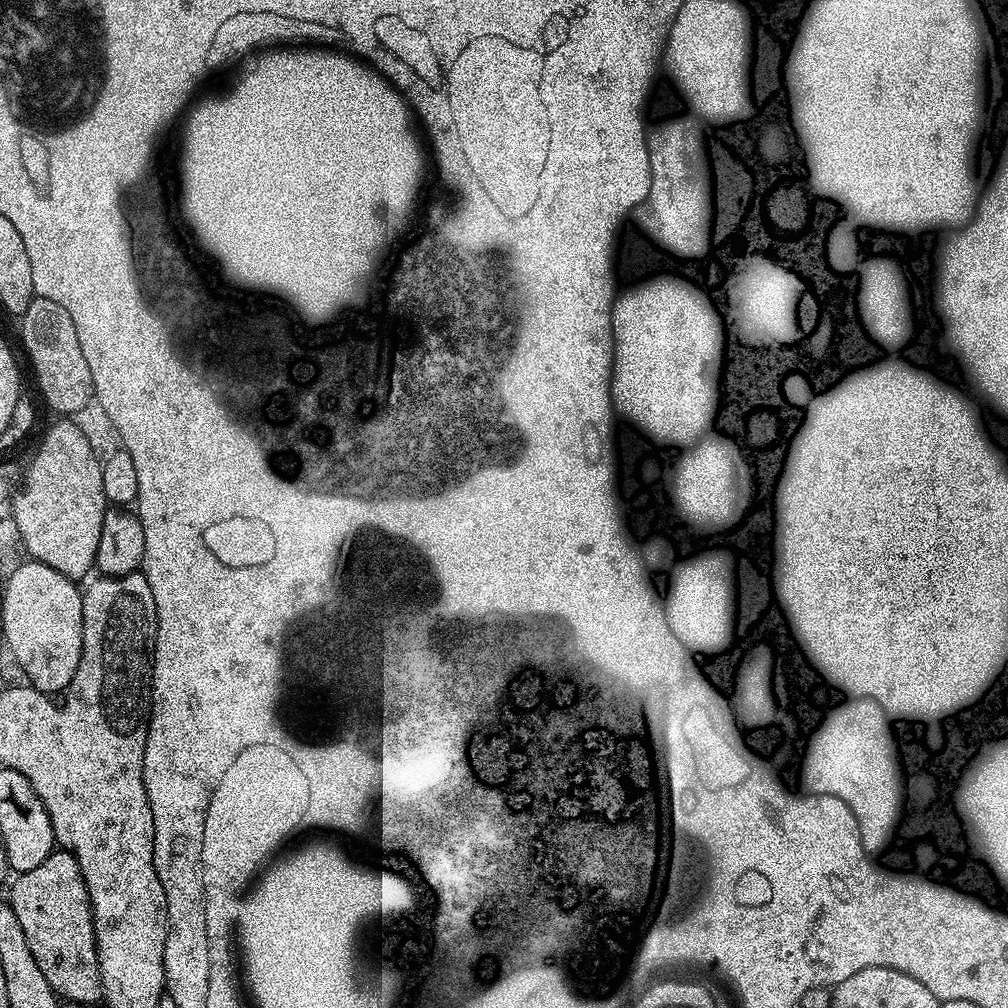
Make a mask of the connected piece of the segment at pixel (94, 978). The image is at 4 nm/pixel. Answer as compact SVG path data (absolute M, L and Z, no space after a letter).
M53 850L34 870L15 879L10 903L46 982L61 1001L99 1005L102 989L92 907L78 862L68 852Z

